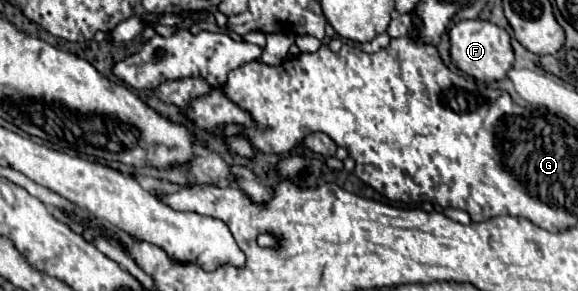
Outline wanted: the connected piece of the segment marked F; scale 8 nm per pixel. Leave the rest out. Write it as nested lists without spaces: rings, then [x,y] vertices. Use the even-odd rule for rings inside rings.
[[[484,19],[458,21],[448,31],[448,37],[450,37],[452,63],[460,71],[464,71],[466,75],[470,75],[478,81],[484,81],[484,83],[500,81],[500,79],[506,77],[506,71],[514,63],[514,51],[512,51],[512,45],[510,45],[510,35],[502,27],[498,27],[490,21],[484,21]]]

